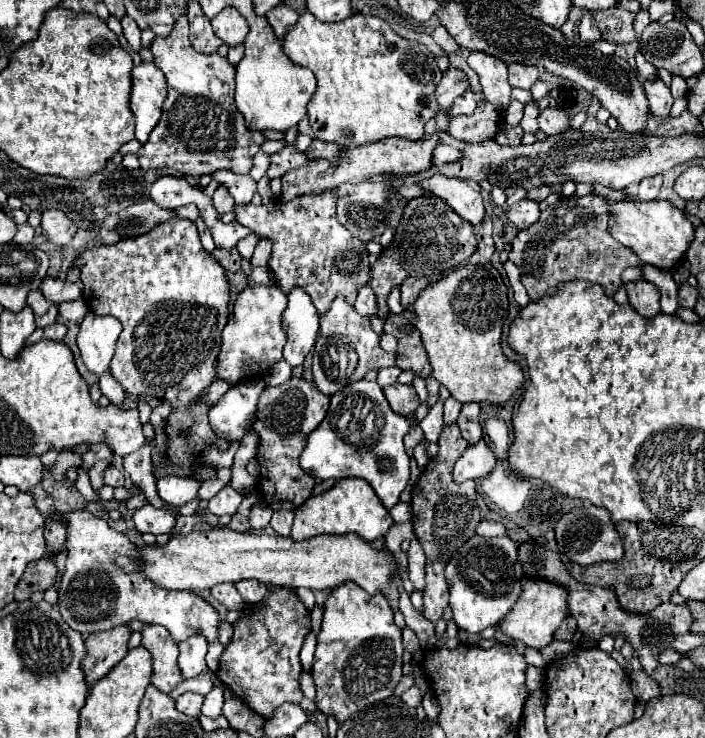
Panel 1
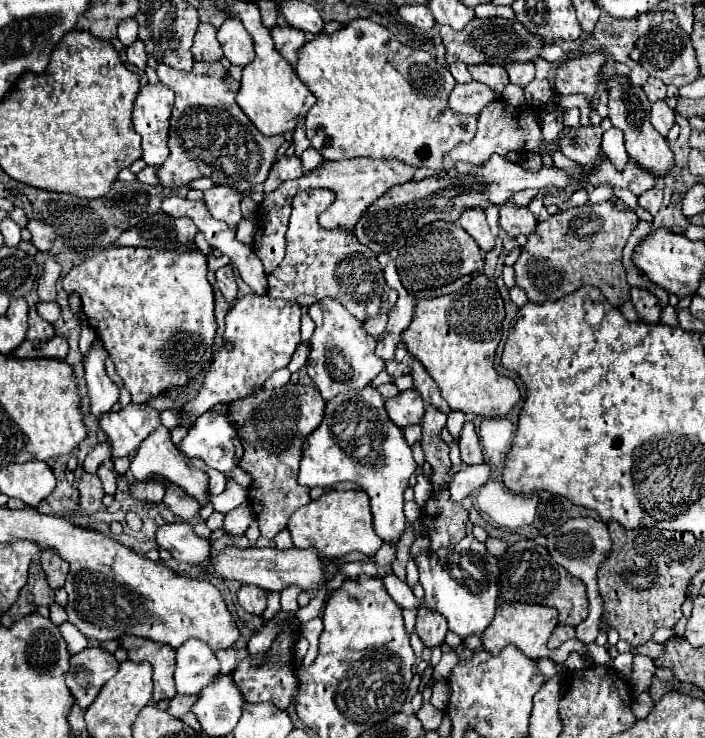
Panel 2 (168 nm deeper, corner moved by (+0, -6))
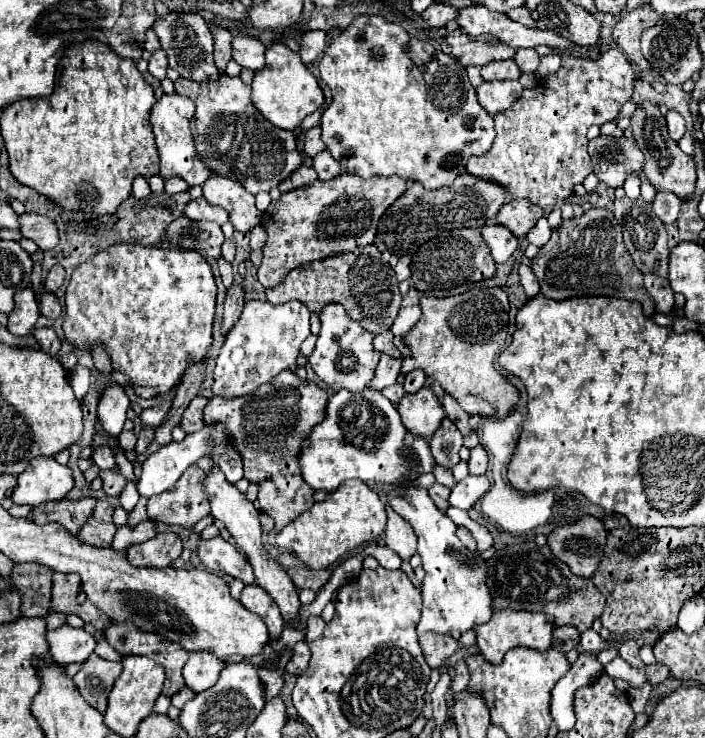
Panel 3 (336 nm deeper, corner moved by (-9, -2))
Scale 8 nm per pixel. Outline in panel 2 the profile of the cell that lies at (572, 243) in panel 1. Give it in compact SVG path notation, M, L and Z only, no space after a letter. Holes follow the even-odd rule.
M609 201L599 205L583 205L583 207L571 207L567 211L561 211L557 215L551 215L537 223L535 231L527 237L527 245L521 251L521 257L513 265L515 269L515 283L527 291L529 301L545 303L545 301L557 301L563 295L569 295L585 285L597 287L613 307L621 307L625 301L629 301L629 283L623 267L623 247L637 223L635 211L619 211Z

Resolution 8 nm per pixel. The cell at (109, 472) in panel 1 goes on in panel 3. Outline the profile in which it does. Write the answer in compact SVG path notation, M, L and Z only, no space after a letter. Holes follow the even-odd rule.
M98 447L94 451L94 461L100 469L114 469L116 467L116 457L114 457L114 451L110 447Z

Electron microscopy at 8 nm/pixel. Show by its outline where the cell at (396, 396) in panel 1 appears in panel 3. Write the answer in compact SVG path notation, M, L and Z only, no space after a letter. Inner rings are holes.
M428 387L404 395L402 401L398 403L398 413L402 417L404 427L412 435L422 435L422 437L432 437L440 421L446 417L440 399Z

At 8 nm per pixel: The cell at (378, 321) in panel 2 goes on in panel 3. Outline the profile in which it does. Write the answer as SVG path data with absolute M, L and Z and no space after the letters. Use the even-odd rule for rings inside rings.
M388 329L388 331L378 333L378 335L376 335L376 339L374 339L374 347L376 347L376 351L386 351L388 355L400 357L400 353L398 353L398 349L394 347L392 339L394 339L394 335L392 335L392 331L390 331L390 329Z

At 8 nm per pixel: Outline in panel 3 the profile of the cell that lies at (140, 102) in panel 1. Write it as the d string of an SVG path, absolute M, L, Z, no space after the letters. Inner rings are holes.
M172 93L172 95L162 95L152 111L150 111L150 123L152 123L152 131L156 137L156 149L160 155L160 175L172 177L172 175L180 175L182 179L186 179L186 183L190 187L194 185L204 185L206 179L212 175L210 169L200 161L196 149L194 149L194 137L190 133L190 119L194 115L194 103L192 99Z

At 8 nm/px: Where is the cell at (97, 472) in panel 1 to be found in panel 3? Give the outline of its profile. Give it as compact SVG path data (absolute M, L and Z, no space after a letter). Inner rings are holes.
M84 497L78 501L70 499L50 501L38 505L34 513L30 513L30 517L36 519L36 523L60 523L62 527L66 527L66 531L76 535L80 527L86 523L86 519L92 515L94 505L96 505L94 497Z

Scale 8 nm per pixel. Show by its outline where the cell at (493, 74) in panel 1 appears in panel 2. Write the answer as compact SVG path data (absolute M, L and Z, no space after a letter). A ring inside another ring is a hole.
M469 65L469 73L473 75L475 81L485 83L487 87L491 87L497 93L501 93L505 89L505 85L509 83L507 71L501 65Z

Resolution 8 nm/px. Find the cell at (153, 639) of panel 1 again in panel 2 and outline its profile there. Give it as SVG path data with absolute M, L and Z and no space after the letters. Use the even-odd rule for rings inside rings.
M123 635L119 641L119 647L127 651L127 659L135 663L151 663L153 665L153 701L161 699L173 699L177 695L175 683L173 683L173 671L175 671L175 649L163 643L155 643L143 637L131 637Z

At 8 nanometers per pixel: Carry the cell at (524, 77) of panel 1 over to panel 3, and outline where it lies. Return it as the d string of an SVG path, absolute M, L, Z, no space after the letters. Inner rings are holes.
M516 49L514 61L516 61L516 65L520 67L522 73L536 73L540 57L534 49Z

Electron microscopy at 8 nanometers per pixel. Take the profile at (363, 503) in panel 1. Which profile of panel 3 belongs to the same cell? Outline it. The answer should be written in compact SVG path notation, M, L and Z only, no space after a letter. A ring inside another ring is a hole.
M346 481L320 503L314 503L306 513L288 523L278 535L276 543L282 549L294 551L308 567L326 569L338 563L346 553L362 543L372 543L384 533L386 511L374 489L364 481Z

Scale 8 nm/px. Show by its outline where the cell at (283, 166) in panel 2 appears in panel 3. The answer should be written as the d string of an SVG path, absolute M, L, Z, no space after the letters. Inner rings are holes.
M302 165L302 167L298 167L290 177L286 177L280 185L278 185L278 189L282 191L282 193L286 193L286 191L290 191L290 189L296 189L296 187L304 187L304 185L310 185L314 179L316 179L318 175L316 175L316 171L312 169L312 167L306 167L306 165Z

